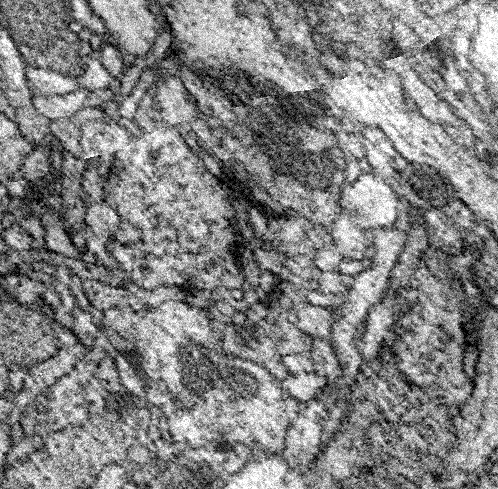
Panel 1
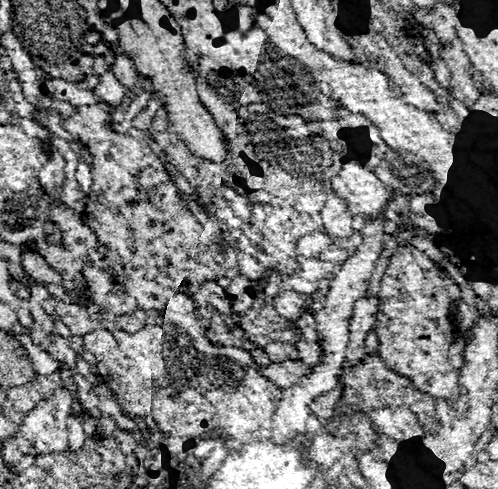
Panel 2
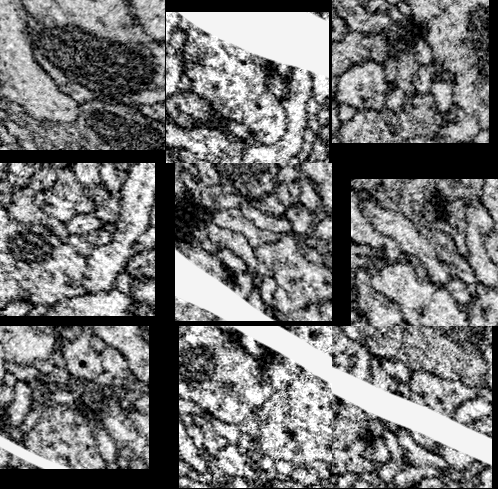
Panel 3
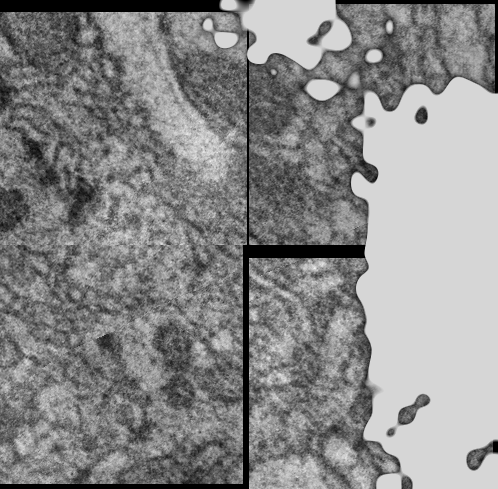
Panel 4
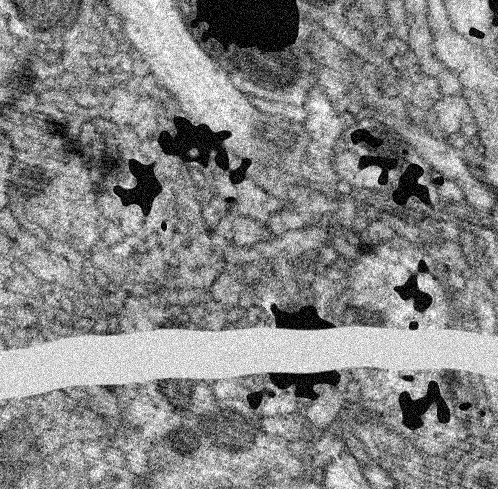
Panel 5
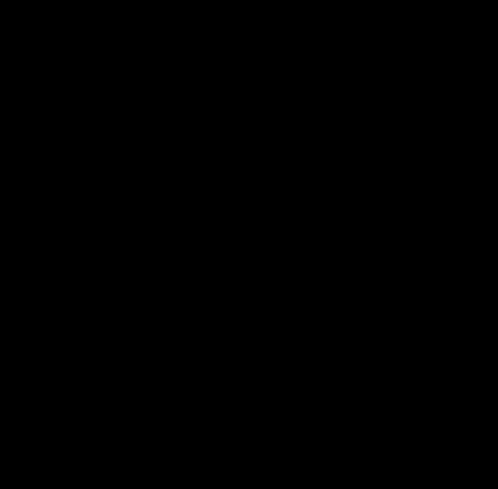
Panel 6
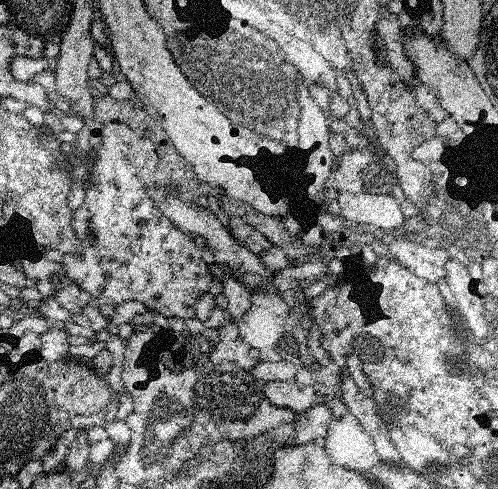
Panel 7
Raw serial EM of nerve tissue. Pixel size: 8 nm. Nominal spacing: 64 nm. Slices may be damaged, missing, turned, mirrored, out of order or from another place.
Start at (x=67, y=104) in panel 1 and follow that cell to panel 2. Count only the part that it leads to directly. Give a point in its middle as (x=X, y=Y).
(x=152, y=253)

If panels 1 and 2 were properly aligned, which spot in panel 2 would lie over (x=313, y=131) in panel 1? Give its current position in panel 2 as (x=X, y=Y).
(x=299, y=119)

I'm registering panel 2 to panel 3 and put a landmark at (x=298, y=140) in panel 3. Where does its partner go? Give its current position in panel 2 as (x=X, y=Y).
(x=482, y=418)

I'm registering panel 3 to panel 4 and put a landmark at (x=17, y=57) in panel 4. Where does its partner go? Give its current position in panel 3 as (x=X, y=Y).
(x=218, y=175)

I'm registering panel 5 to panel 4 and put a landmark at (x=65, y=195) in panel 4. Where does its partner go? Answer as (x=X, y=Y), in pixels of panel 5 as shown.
(x=89, y=168)

